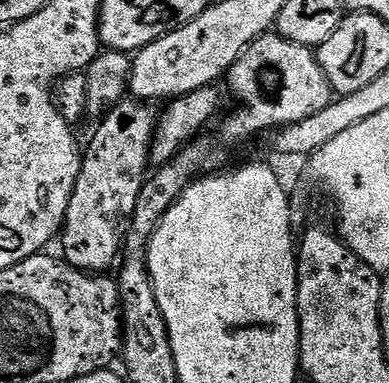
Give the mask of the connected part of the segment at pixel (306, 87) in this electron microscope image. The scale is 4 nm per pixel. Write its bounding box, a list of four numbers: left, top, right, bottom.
[218,36,332,144]

